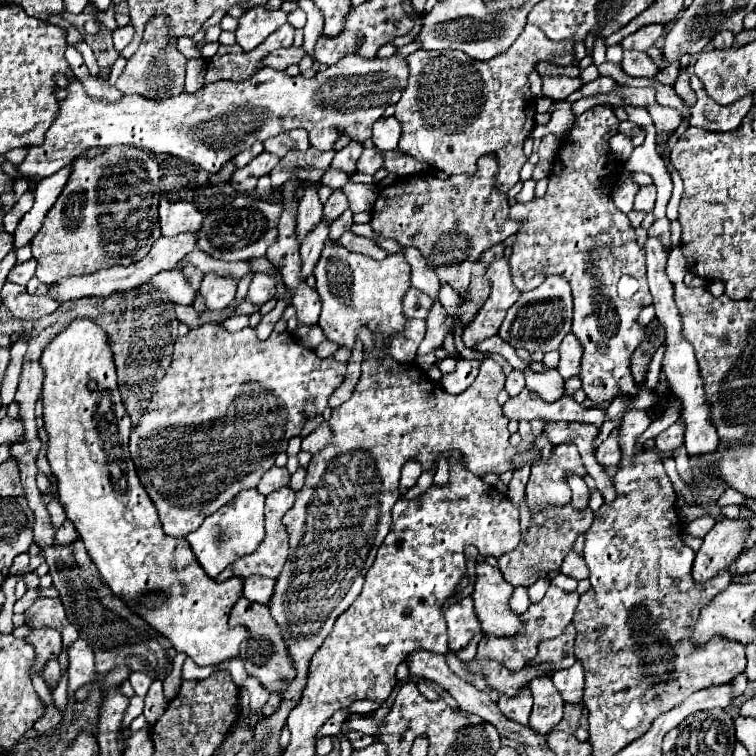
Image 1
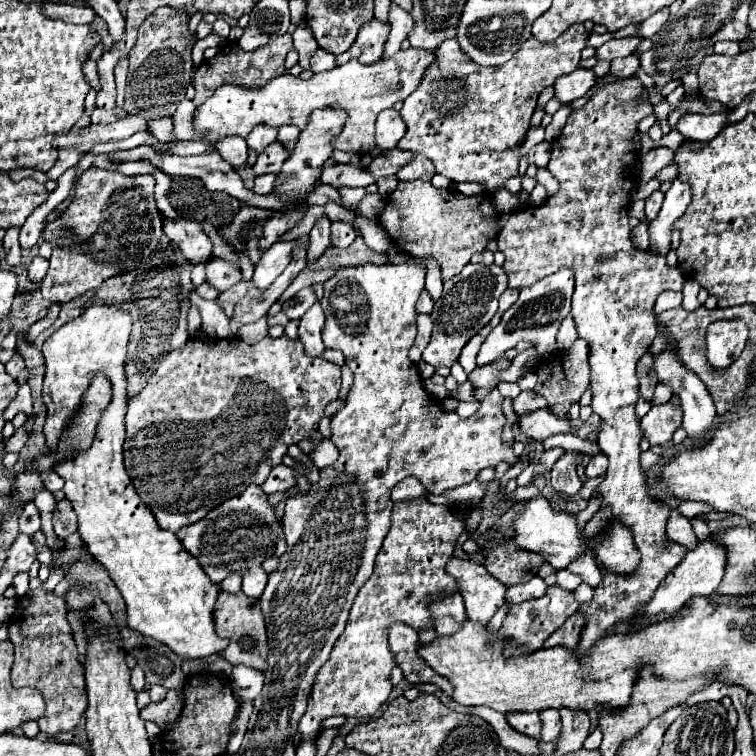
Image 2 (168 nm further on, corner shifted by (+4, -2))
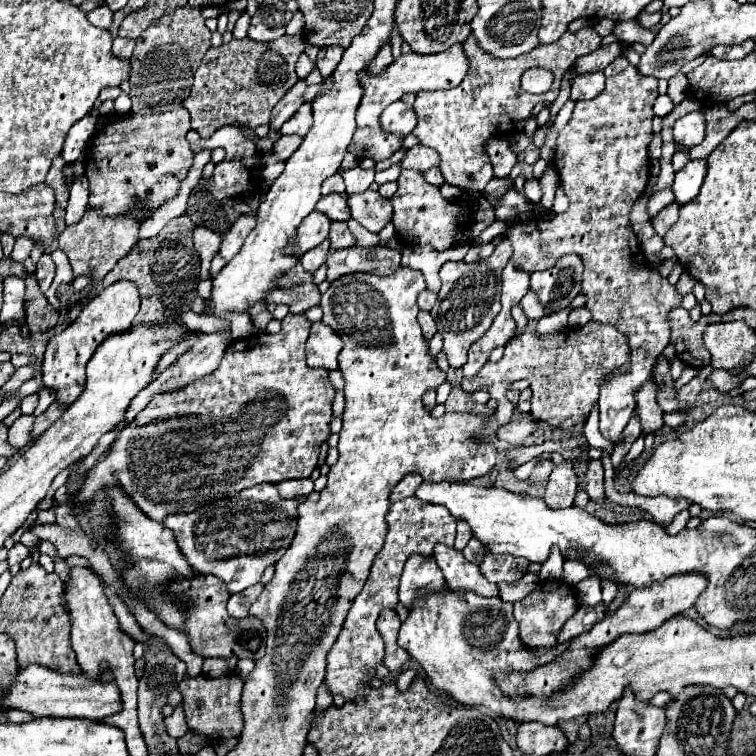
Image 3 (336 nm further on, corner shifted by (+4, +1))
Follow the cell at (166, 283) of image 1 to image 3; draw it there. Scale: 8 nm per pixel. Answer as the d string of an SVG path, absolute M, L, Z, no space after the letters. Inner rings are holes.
M225 314L223 320L229 320L231 322L231 336L233 340L239 340L239 338L247 338L253 334L253 322L247 314Z

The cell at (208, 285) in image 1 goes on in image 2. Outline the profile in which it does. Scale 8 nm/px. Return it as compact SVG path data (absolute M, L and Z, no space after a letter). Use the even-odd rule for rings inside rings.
M217 257L205 263L205 269L207 269L207 283L213 285L217 291L227 291L241 279L241 271L235 263Z

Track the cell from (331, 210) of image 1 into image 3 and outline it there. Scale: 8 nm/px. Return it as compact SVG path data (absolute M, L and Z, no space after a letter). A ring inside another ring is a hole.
M323 240L315 250L309 250L309 252L303 256L303 260L301 260L303 268L305 268L307 272L315 272L315 270L325 262L327 252L329 252L329 240Z

